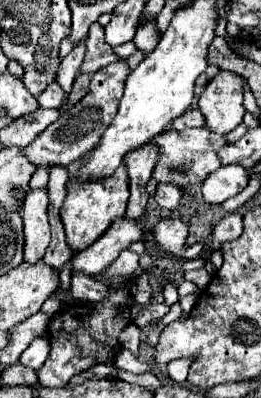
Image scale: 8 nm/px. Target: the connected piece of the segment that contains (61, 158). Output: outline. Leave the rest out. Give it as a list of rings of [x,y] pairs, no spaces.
[[[118,60],[116,64],[110,64],[108,68],[102,68],[100,72],[96,72],[90,82],[90,92],[76,106],[62,112],[56,122],[52,122],[42,134],[36,136],[36,140],[32,144],[28,144],[24,148],[24,154],[32,160],[32,164],[42,166],[42,168],[56,166],[56,164],[68,166],[74,160],[88,154],[98,144],[102,132],[108,128],[112,118],[116,116],[128,72],[130,72],[130,68],[124,60]]]

